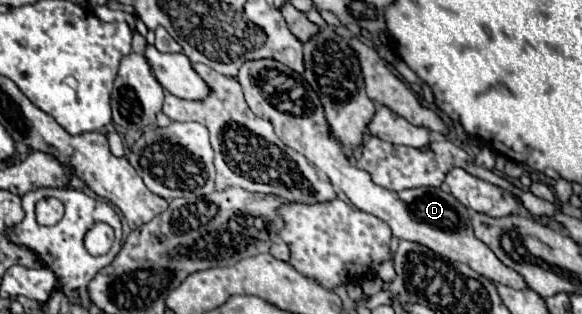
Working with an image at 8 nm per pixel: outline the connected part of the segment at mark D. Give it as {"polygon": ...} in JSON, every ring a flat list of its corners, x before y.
{"polygon":[[250,60,240,68,238,82,244,90,250,110,260,118,270,120,276,130,276,136,286,146,306,156,322,174,328,176,328,180,334,186,338,186,348,196,348,200,358,210,364,210,384,220,396,238,428,246,430,250,446,256,448,260,456,260,456,262,460,260,470,268,474,268,478,274,484,274,486,278,498,284,510,286,514,290,526,288,526,282,522,280,522,276,506,268,494,256,494,252,490,252,490,248,486,248,486,244,482,244,472,234,468,208,460,204,446,186,390,192,386,188,376,186,370,180,368,172,358,170,354,162,348,160,348,156,342,152,342,146,334,140,334,136,330,136,330,128,326,128,322,104,316,92,310,88,310,84,306,84,306,80,298,72,286,68,276,60]]}

